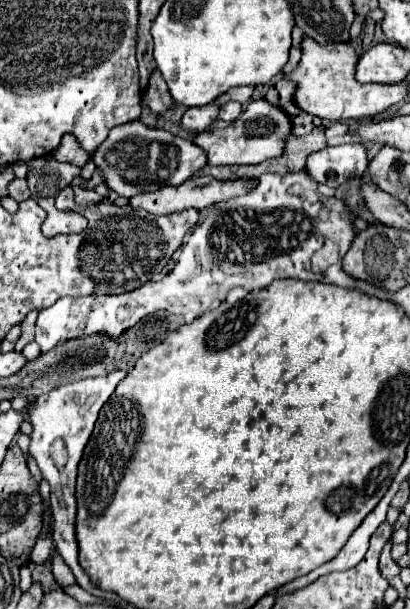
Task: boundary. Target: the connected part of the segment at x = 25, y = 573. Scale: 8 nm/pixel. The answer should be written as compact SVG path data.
M31 562L20 568L20 589L22 593L26 592L32 585L32 571L35 565Z

